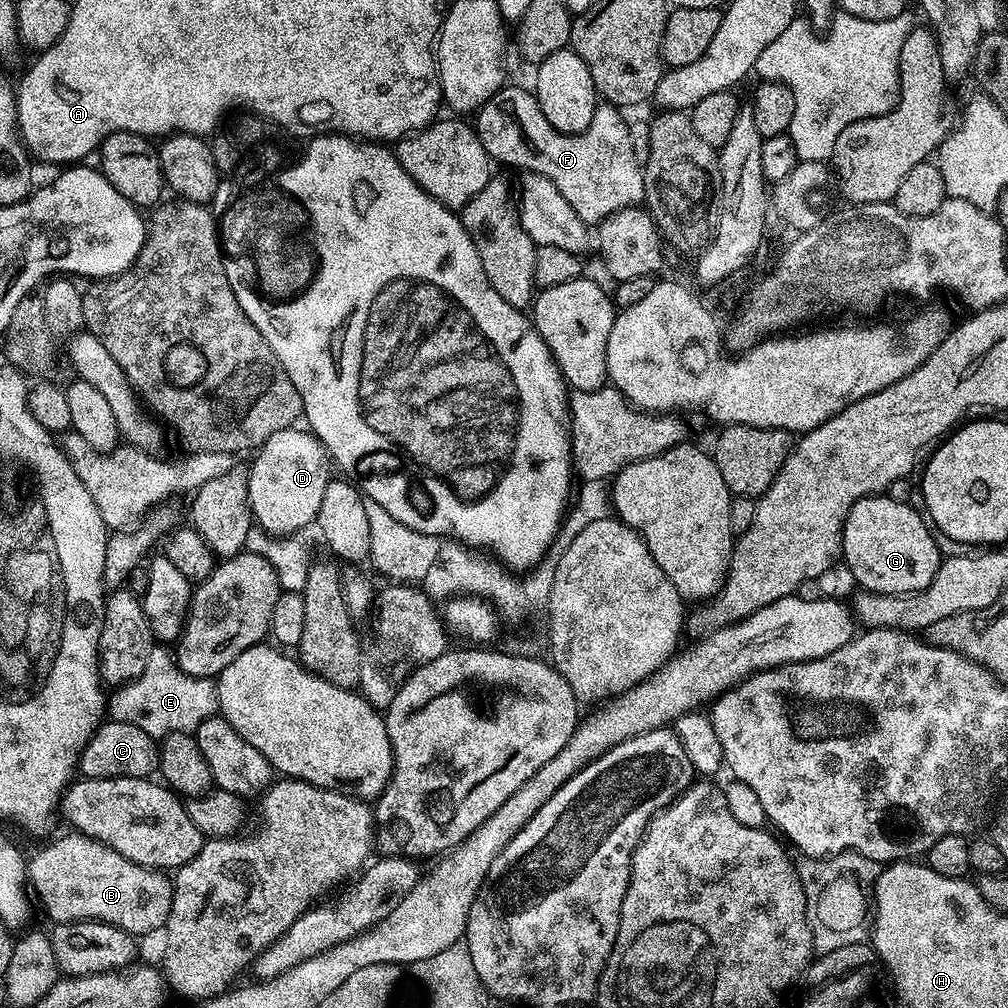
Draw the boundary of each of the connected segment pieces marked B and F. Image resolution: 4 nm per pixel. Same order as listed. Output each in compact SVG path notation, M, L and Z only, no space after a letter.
M68 830L68 833L66 833L65 836L60 836L57 838L57 840L50 841L45 848L38 849L33 856L30 856L30 859L26 864L27 883L30 885L35 899L36 896L38 899L40 899L40 904L42 907L44 907L45 914L52 919L52 922L55 922L56 924L73 924L75 920L100 920L104 924L112 924L114 927L120 928L124 932L128 932L134 938L148 936L151 934L151 932L157 931L156 933L159 933L161 929L163 929L168 923L168 915L172 909L172 889L174 884L169 877L167 880L167 878L164 876L167 875L165 875L161 869L147 868L138 862L130 862L130 858L122 858L122 854L118 854L118 850L114 850L109 844L103 844L102 842L98 842L89 836L83 836L81 832L75 830Z
M505 86L499 88L498 91L480 107L480 111L475 113L474 127L478 138L482 142L482 146L486 146L486 150L492 155L493 161L500 163L501 160L502 163L509 164L512 168L520 168L519 170L523 170L524 172L542 174L542 178L550 178L550 182L554 182L554 186L558 186L562 198L566 198L566 202L570 202L570 206L574 206L574 214L578 214L578 218L582 218L582 222L586 222L590 226L596 226L610 214L614 214L623 208L639 205L644 199L644 170L642 165L634 158L634 146L630 146L630 134L632 133L632 129L629 121L624 121L624 116L625 113L617 108L615 104L607 102L597 103L596 109L594 110L594 118L590 118L590 126L586 126L586 130L579 132L577 136L571 136L565 132L554 130L554 126L550 126L550 122L546 122L546 114L542 114L542 110L534 106L534 96L529 89L527 92L524 88Z

